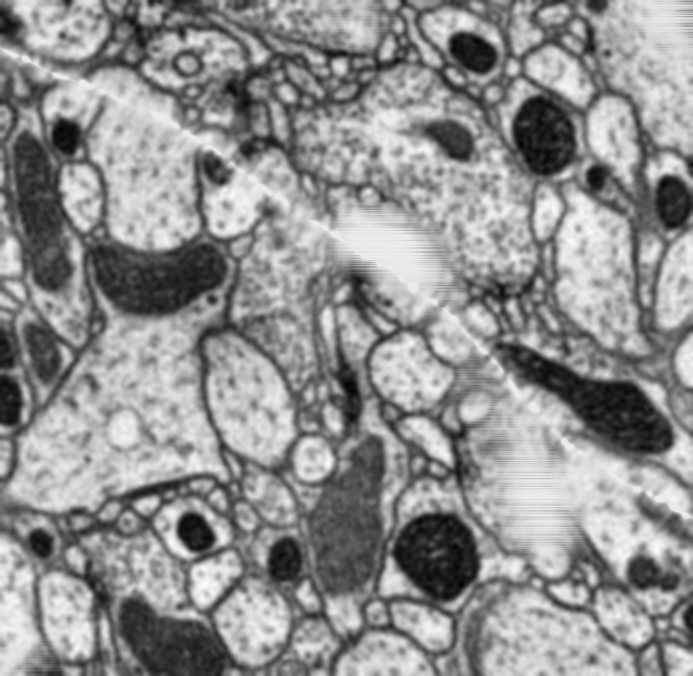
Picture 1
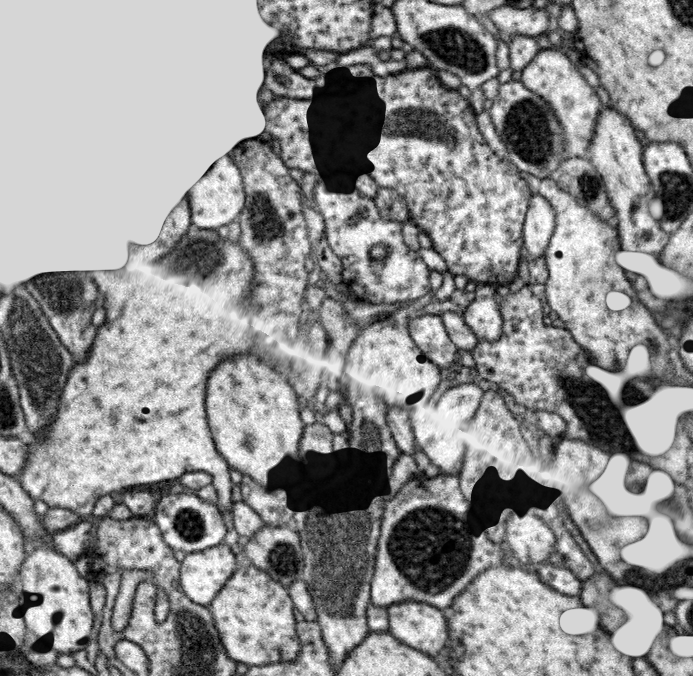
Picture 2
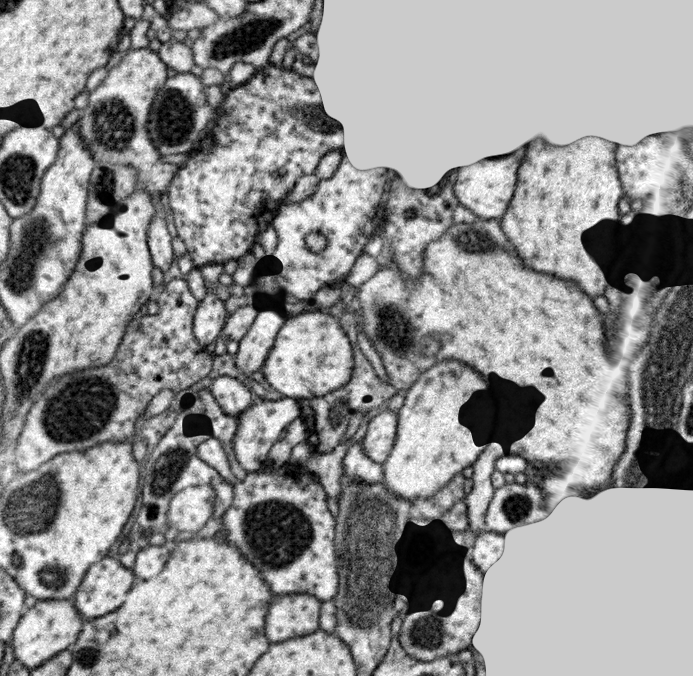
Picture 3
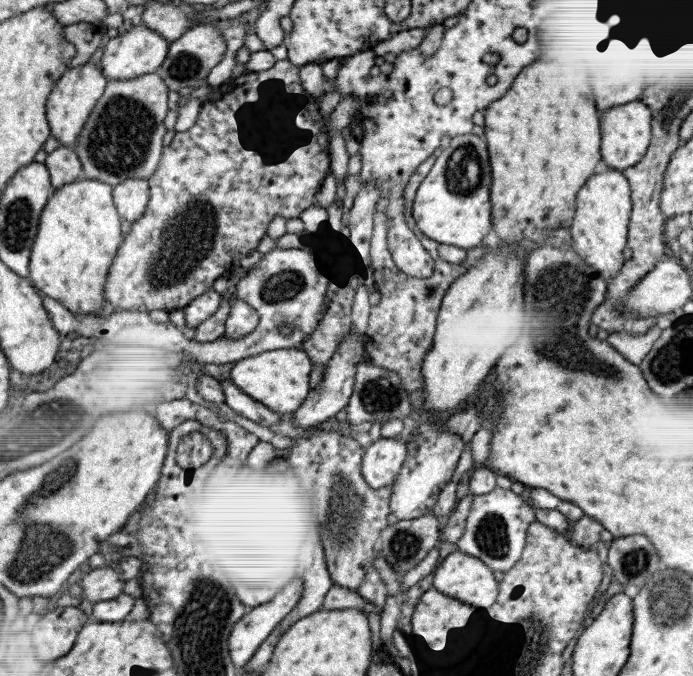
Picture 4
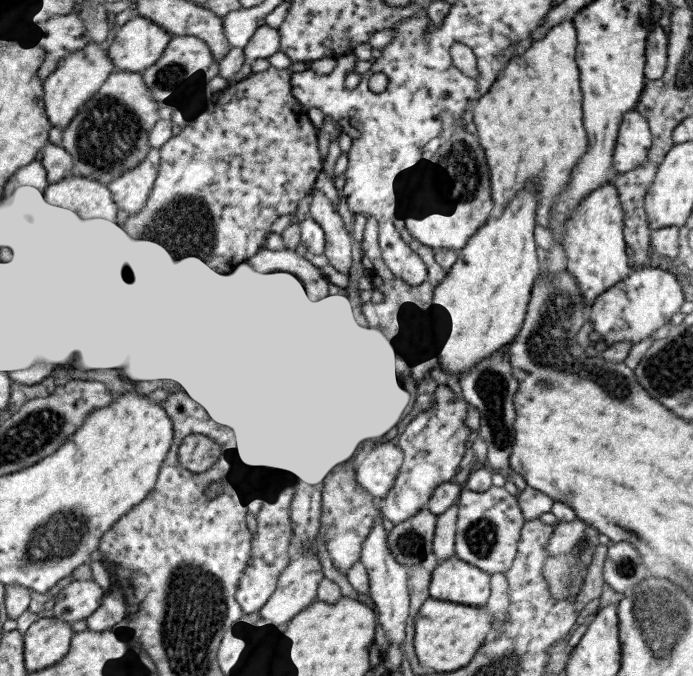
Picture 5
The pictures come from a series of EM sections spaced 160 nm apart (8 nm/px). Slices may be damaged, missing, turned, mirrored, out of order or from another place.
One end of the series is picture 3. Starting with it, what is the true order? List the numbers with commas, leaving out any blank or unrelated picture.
3, 2, 1, 4, 5

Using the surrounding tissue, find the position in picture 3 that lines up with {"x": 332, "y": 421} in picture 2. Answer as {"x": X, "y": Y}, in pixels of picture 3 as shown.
{"x": 368, "y": 411}

